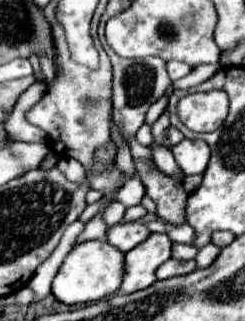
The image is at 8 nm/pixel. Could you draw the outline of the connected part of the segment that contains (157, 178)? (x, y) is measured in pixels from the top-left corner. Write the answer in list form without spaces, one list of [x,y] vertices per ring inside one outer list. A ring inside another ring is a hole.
[[[136,162],[138,176],[142,184],[146,186],[146,194],[156,202],[158,216],[168,224],[184,224],[184,208],[186,208],[186,190],[182,182],[162,174],[154,164],[150,162]]]

